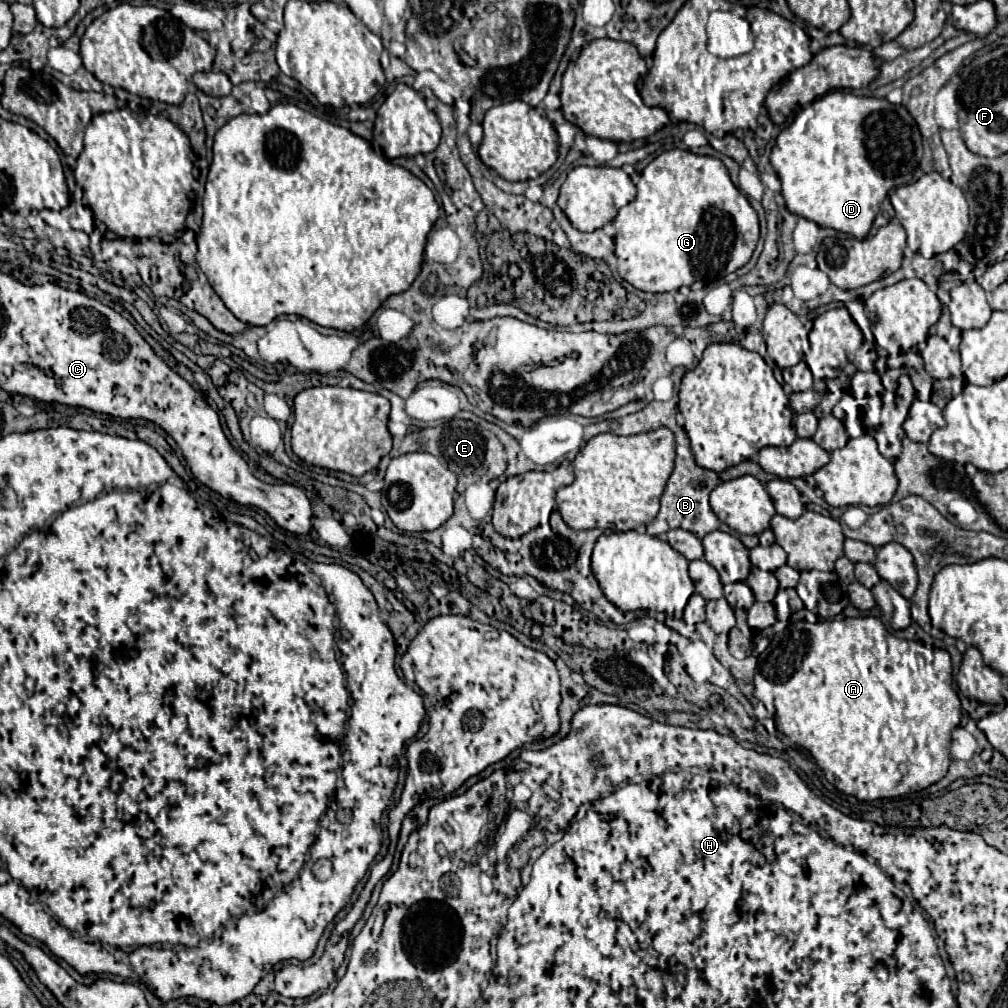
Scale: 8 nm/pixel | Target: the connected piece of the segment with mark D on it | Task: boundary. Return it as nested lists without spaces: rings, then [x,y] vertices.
[[[827,92],[805,106],[795,120],[783,128],[771,152],[771,164],[781,180],[781,194],[789,212],[817,222],[819,226],[833,228],[855,238],[865,238],[879,212],[887,192],[897,184],[909,184],[917,170],[915,148],[911,142],[913,116],[903,106],[895,106],[885,98],[855,96],[849,92]]]

